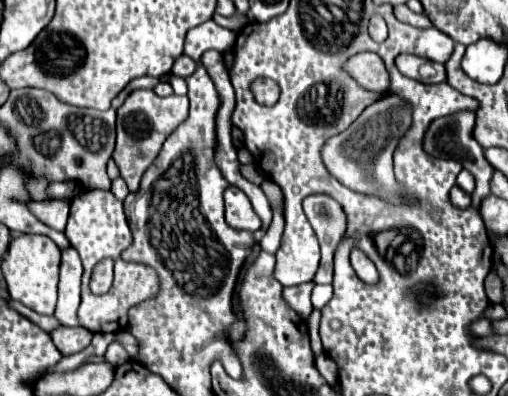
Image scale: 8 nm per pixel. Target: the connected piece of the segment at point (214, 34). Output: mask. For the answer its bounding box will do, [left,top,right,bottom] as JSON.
[184,19,236,62]

